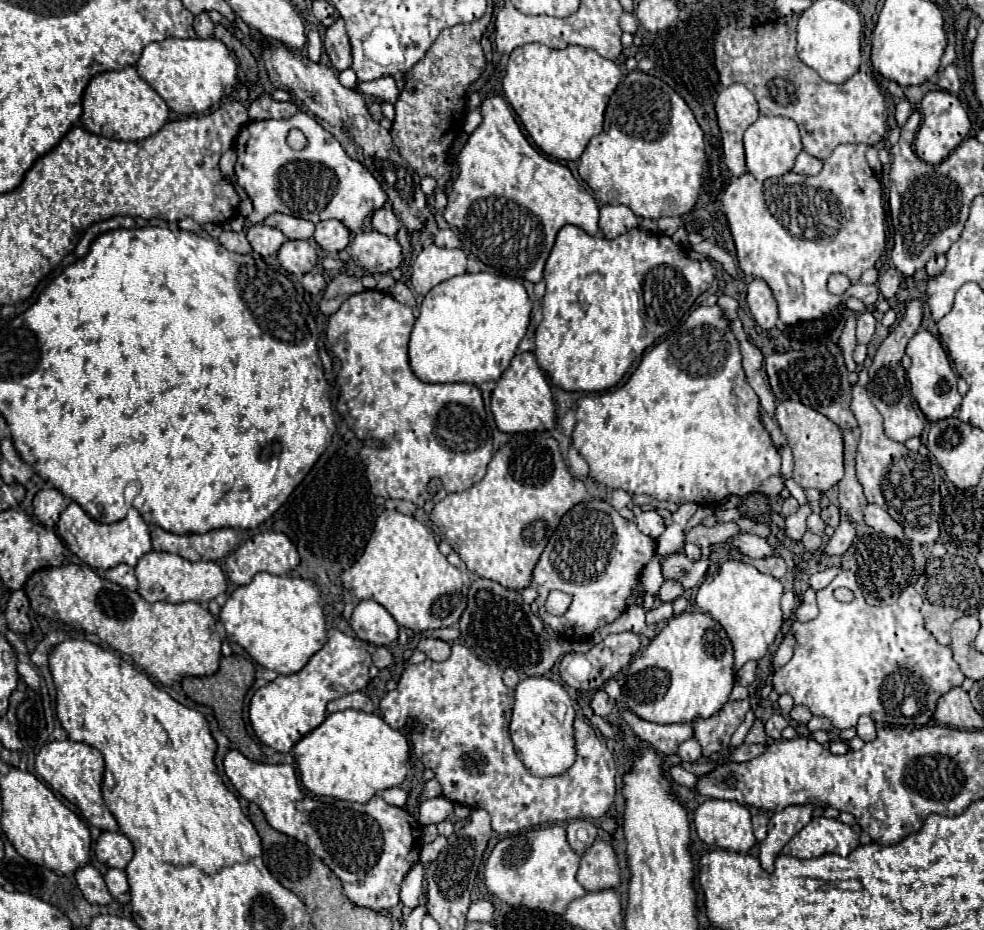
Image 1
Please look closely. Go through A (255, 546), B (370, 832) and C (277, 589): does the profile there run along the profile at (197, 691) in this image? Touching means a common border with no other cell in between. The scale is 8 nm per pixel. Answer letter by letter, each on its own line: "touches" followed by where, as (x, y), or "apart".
A: apart
B: touches (247, 756)
C: touches (251, 659)

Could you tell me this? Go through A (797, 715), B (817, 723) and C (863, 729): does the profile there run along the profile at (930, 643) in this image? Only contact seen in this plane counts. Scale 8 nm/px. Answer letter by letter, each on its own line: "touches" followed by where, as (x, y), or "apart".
A: touches (806, 708)
B: touches (826, 718)
C: touches (870, 718)

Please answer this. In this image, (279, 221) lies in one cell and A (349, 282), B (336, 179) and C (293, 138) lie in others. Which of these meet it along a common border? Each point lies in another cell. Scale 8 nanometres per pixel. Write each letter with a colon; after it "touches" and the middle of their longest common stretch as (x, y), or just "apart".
A: apart
B: touches (290, 214)
C: apart

